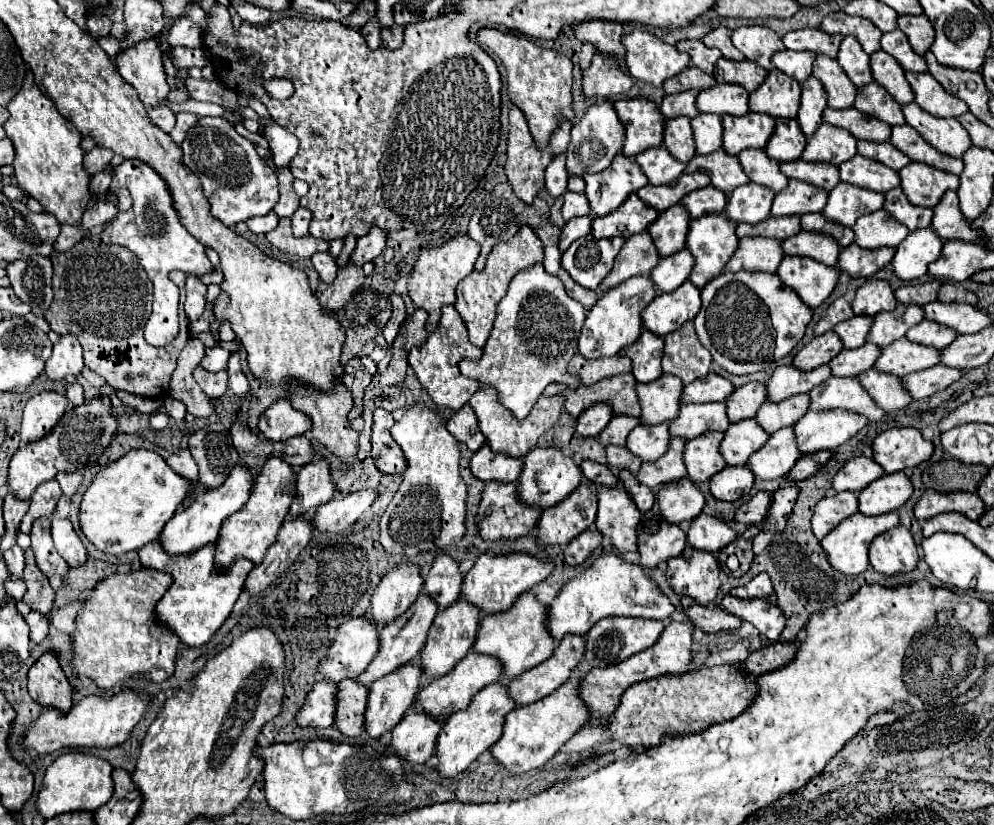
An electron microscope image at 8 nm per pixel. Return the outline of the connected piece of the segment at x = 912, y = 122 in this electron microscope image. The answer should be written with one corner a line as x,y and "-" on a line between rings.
908,103
902,107
904,119
910,127
914,127
926,143
930,143
936,151
950,155
950,157
962,157
970,143
968,131
956,121
956,119
940,119
926,111
922,111
916,103

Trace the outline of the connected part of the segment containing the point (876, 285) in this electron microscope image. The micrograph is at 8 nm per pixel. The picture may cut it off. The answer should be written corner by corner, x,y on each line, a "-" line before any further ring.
870,279
862,287
858,287
856,297
852,301
852,309
856,315
876,315
880,311
894,309
898,305
892,287
888,281

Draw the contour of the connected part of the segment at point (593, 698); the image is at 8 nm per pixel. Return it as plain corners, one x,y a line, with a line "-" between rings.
670,621
662,631
662,639
658,639
658,643
650,647
650,651
642,651
642,655
632,655
630,659
626,659
626,663
618,663
614,667
604,667
604,669
586,673
586,677
580,681
580,699
584,699
584,705
590,711
590,719
586,725
604,727
614,717
614,711
620,705
620,697
630,685
658,677
662,673
686,673
692,661
692,655
690,655
692,629
694,627
690,621
682,621
682,623

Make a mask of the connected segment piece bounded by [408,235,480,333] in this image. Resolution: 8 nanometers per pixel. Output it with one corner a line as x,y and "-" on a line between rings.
468,235
454,237
448,243
444,243
442,247
424,249
420,253
420,257
414,265
412,277
408,279
408,293
410,293
410,299
414,301
414,305
428,313
428,321
426,321
428,333
432,333
436,329
442,305
456,303
456,287
462,279
466,279
466,275
470,275
474,271
474,263
476,263
478,255
480,255
480,245
476,241
472,241

